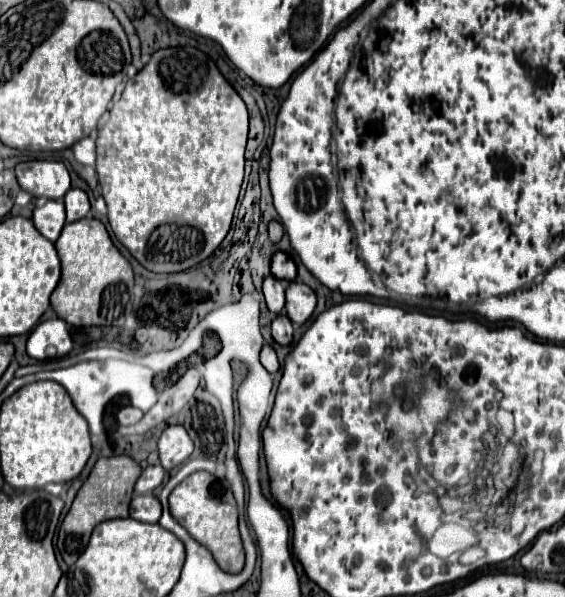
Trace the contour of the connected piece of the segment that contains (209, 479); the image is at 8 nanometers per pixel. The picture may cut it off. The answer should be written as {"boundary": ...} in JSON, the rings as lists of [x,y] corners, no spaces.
{"boundary":[[[197,471],[189,475],[171,491],[169,511],[173,519],[177,519],[179,525],[185,527],[195,541],[211,551],[213,559],[225,573],[239,573],[243,569],[245,553],[237,529],[237,505],[225,477],[217,477],[207,471]]]}

